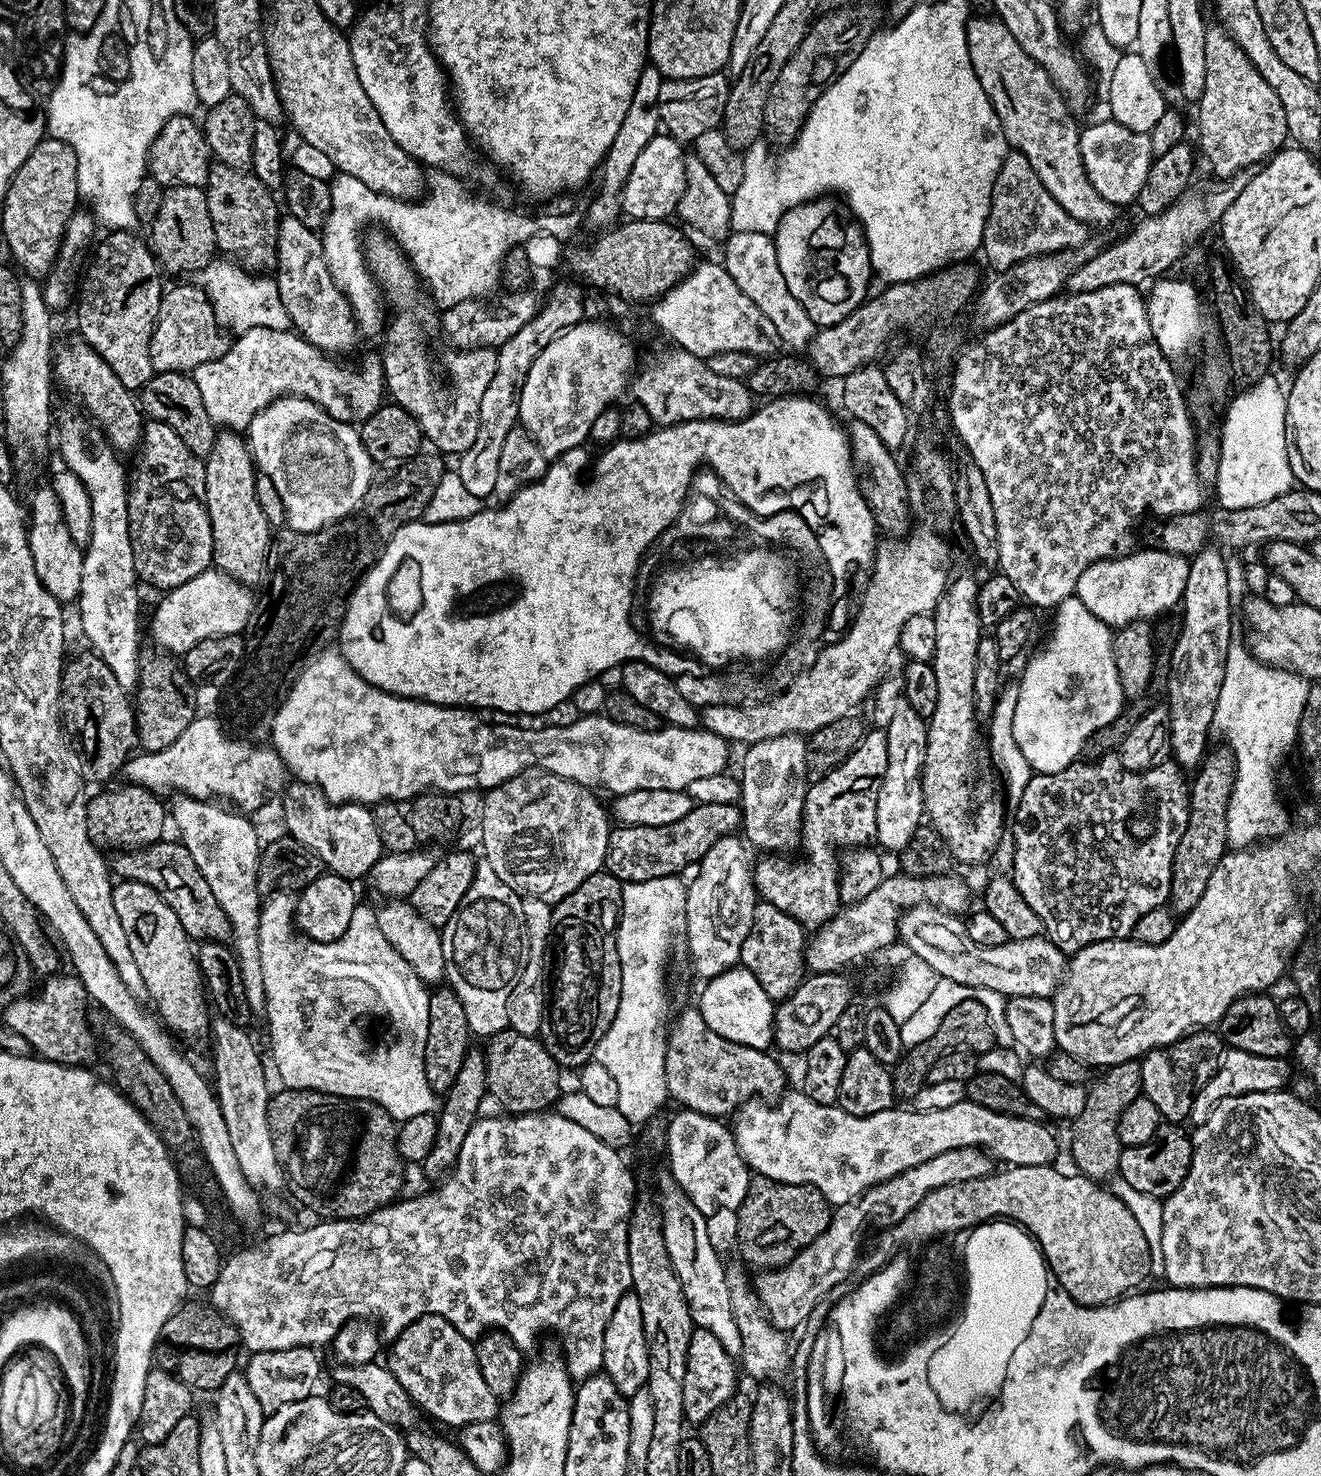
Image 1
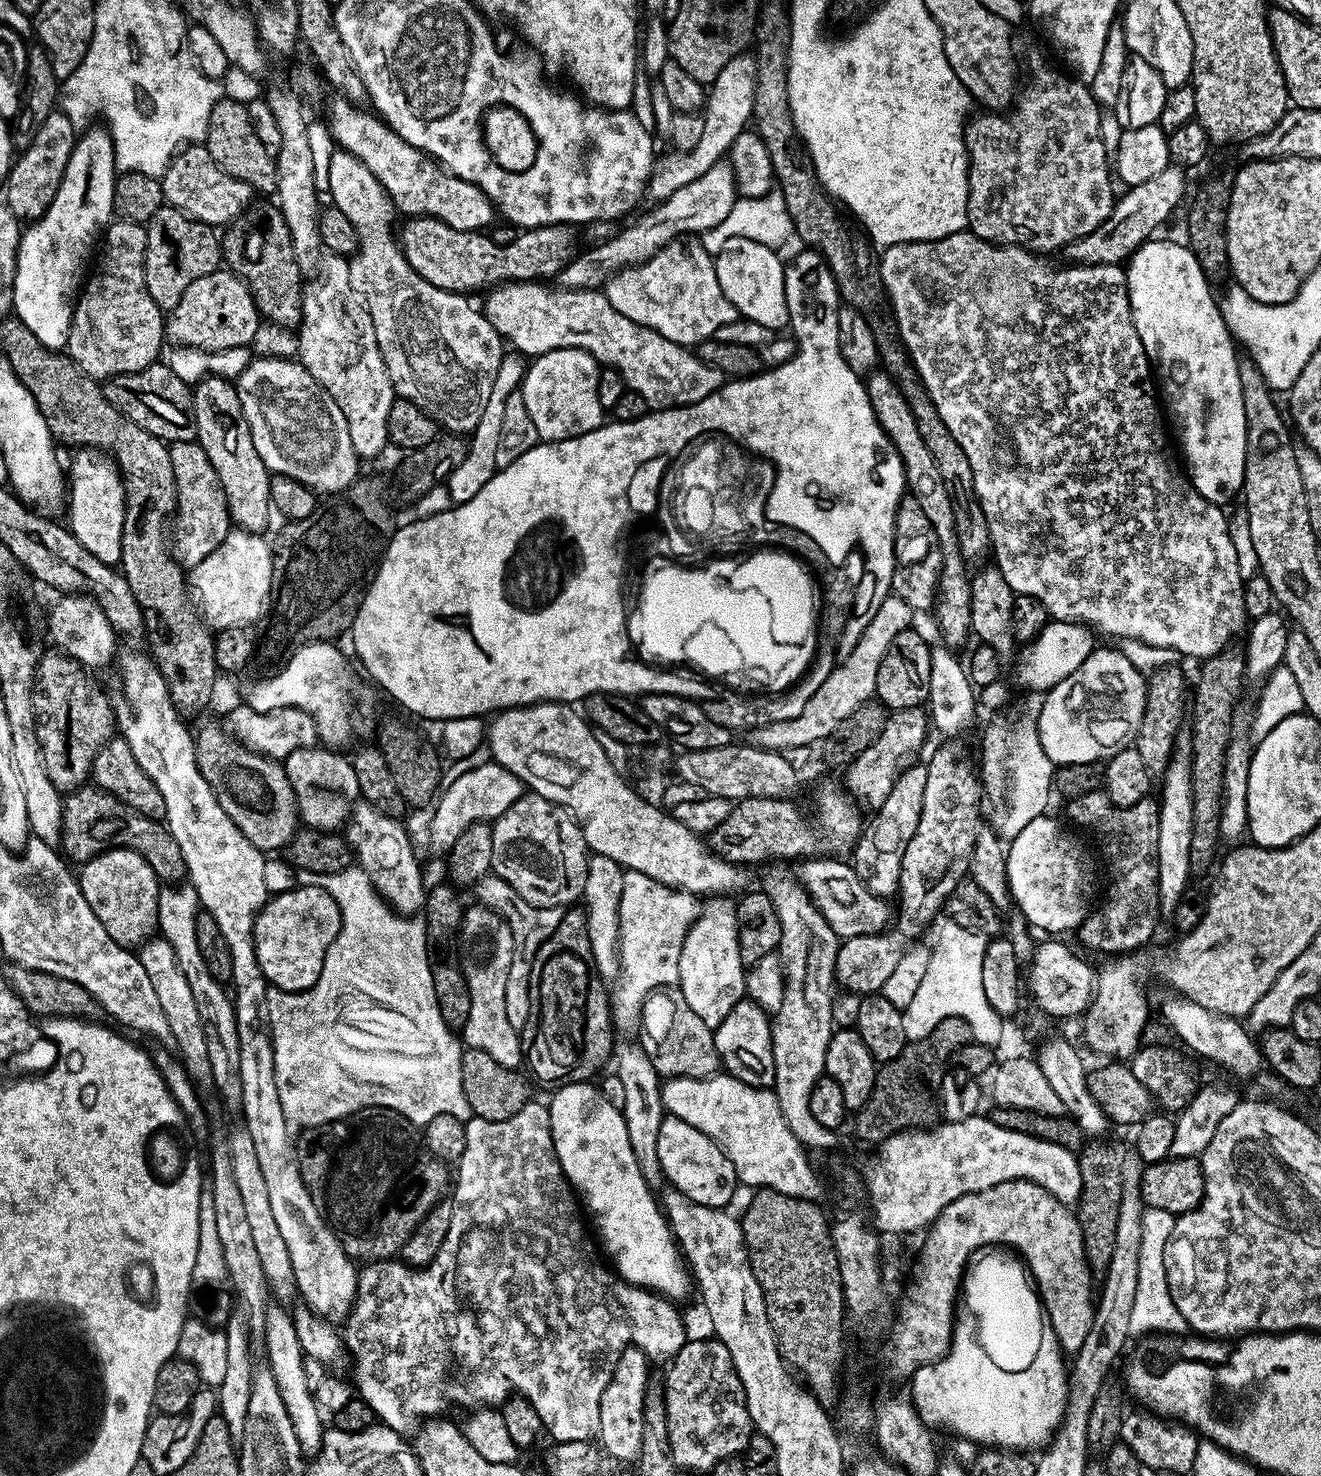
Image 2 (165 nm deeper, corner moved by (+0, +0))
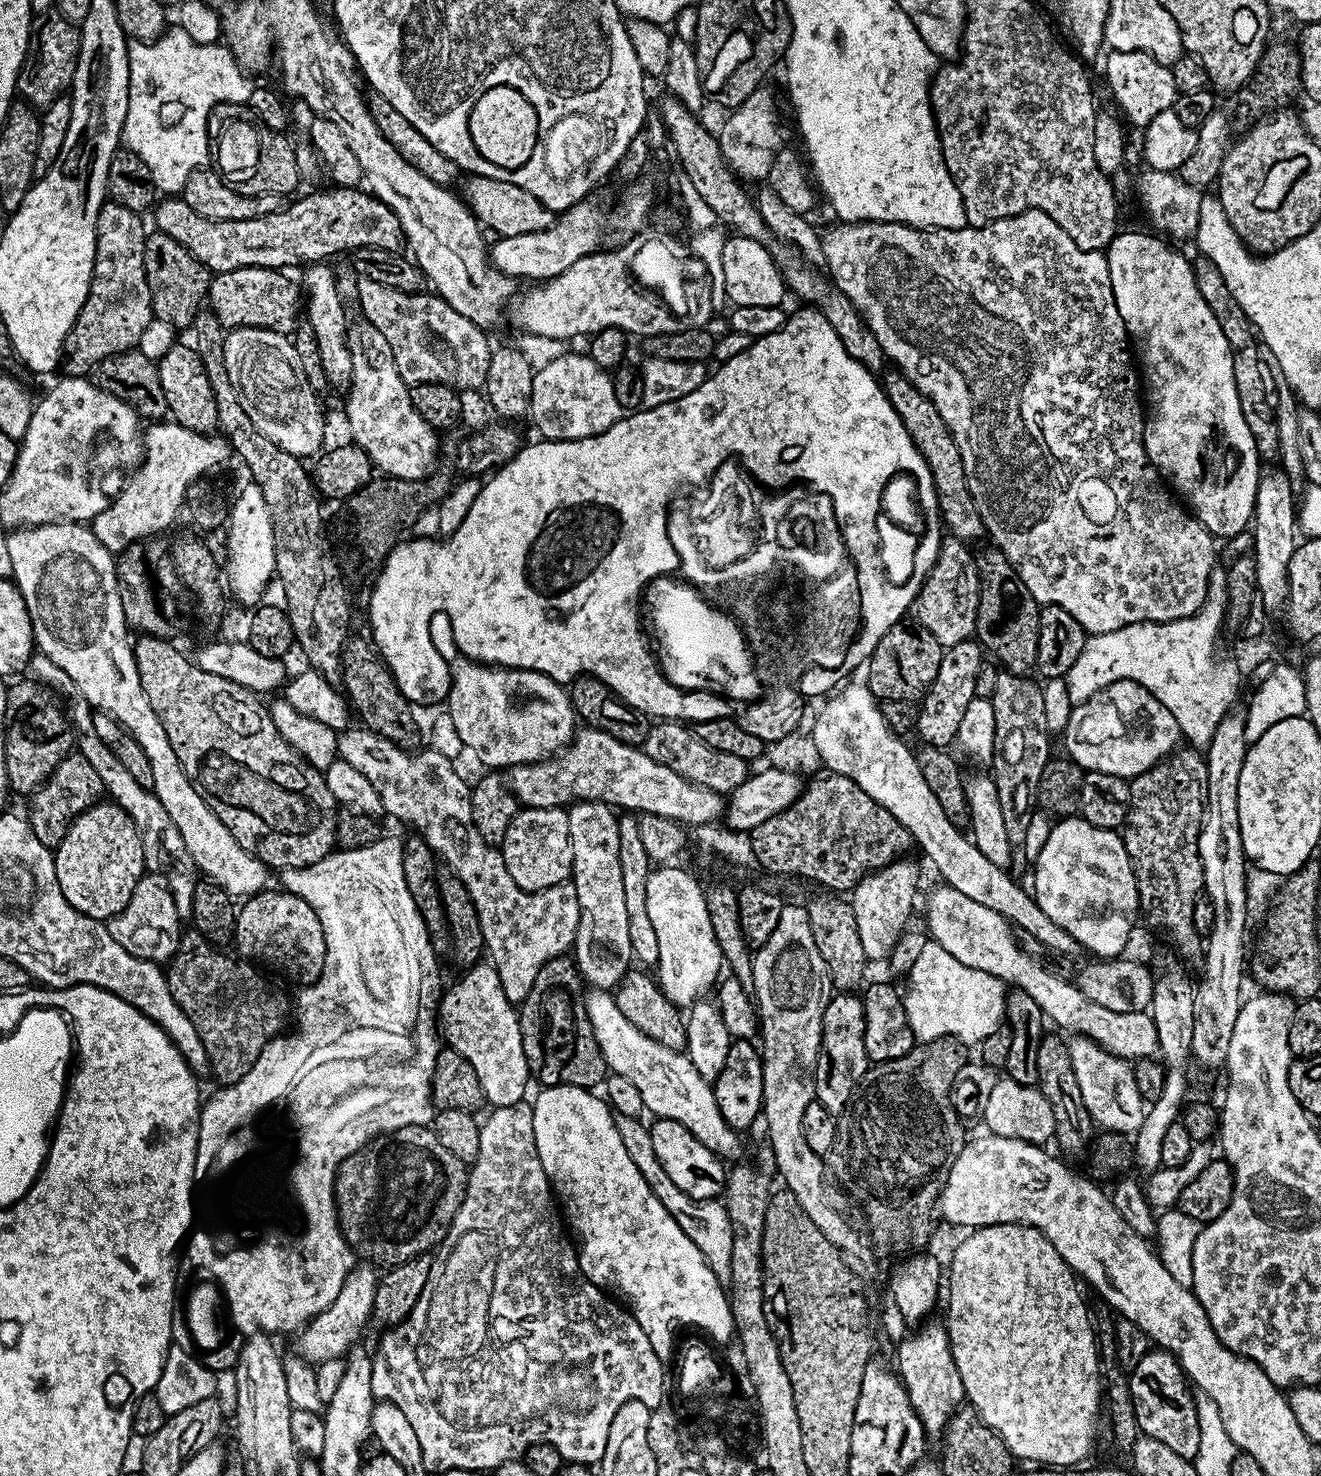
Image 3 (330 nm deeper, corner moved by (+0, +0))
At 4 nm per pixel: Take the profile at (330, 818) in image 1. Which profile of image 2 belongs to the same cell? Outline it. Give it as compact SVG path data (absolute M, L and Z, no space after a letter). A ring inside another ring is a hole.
M327 746L314 748L299 748L294 750L283 760L286 778L290 778L290 786L296 795L296 808L300 812L300 819L307 827L317 828L320 832L334 832L345 827L348 814L360 793L357 775L351 759L343 751L333 750Z

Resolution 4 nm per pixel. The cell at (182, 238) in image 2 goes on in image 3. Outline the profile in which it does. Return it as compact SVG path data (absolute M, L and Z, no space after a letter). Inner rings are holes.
M156 230L153 233L144 242L146 282L150 286L153 317L162 322L170 322L170 326L177 330L191 329L196 313L201 311L205 303L213 273L202 262L198 262L198 258L194 258L186 246L174 242L174 238L162 231Z

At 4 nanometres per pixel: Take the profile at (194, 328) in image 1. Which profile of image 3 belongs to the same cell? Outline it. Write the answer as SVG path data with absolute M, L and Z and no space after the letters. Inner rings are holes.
M239 268L217 272L213 275L206 300L218 322L228 330L265 328L271 332L292 334L302 316L301 285L275 268Z

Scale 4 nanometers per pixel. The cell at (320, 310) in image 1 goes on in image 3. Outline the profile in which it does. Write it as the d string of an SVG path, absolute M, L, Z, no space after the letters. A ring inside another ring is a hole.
M360 322L357 328L355 325L349 331L348 349L352 351L353 372L346 387L348 401L344 404L344 412L352 431L351 443L366 452L373 467L387 477L425 479L436 466L437 433L421 418L418 410L414 410L409 385L398 374L390 342L378 334L375 326Z

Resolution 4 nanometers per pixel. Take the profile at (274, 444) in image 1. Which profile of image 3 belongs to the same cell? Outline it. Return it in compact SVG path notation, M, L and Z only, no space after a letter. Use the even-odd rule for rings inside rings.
M265 328L231 329L224 338L224 365L242 410L270 442L299 458L315 457L325 447L321 397L310 386L306 370L298 362L296 345L285 333Z

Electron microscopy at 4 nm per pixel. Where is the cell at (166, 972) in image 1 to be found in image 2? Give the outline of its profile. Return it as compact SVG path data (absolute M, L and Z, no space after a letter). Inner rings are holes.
M109 848L88 860L78 872L80 889L90 902L90 910L98 914L98 922L106 926L106 934L123 948L132 950L157 931L158 894L162 882L150 870L146 858L129 848Z

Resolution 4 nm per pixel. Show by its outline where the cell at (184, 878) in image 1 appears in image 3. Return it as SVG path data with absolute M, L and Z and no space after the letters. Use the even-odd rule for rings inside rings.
M79 750L69 752L62 758L62 762L58 762L58 766L52 772L52 777L31 793L29 800L32 801L28 804L26 819L28 825L32 827L34 838L38 838L42 846L56 849L72 824L72 819L80 816L104 795L104 783L102 778L98 778L94 766L90 766L86 758L82 758Z

